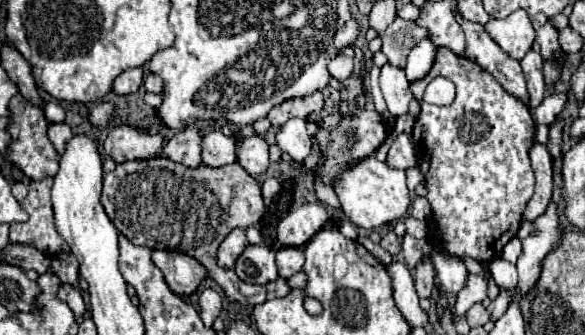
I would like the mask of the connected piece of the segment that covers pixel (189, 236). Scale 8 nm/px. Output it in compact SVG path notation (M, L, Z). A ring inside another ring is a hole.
M167 157L119 163L115 171L103 177L101 203L111 223L131 243L149 249L181 251L197 259L229 301L259 305L275 297L285 297L291 289L281 277L261 287L245 283L233 269L221 269L215 261L213 235L229 235L235 227L247 229L259 223L265 209L261 185L237 161L225 167L201 165L195 169L181 167L181 163L173 163Z

